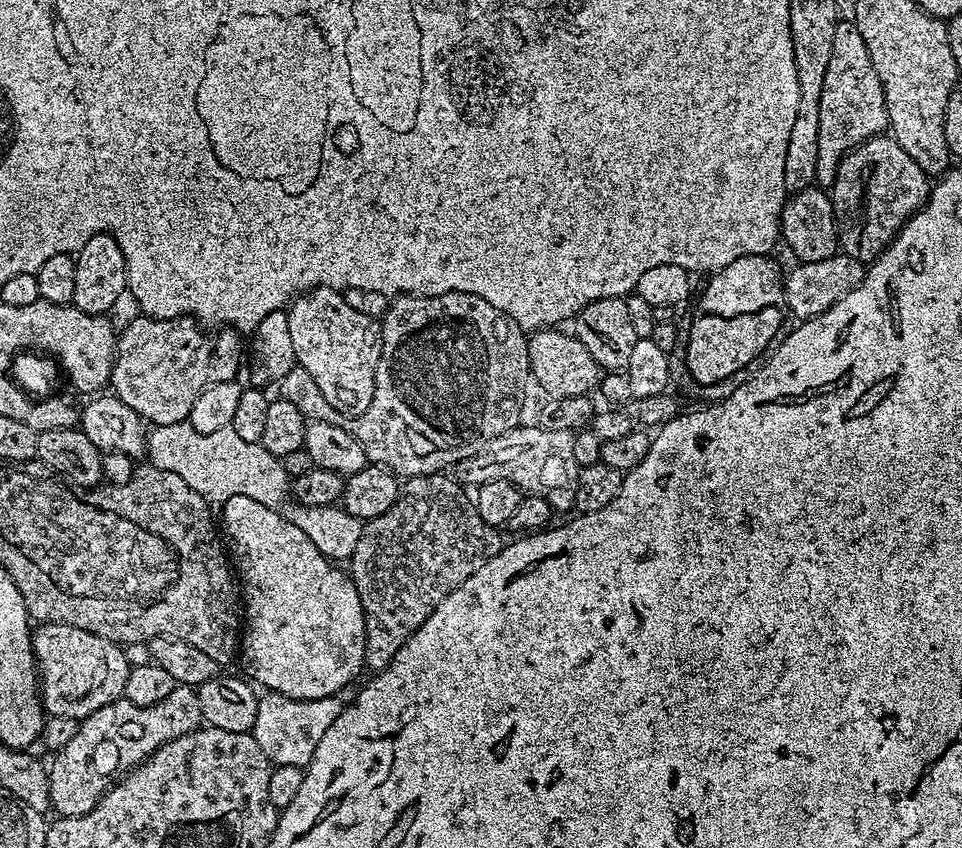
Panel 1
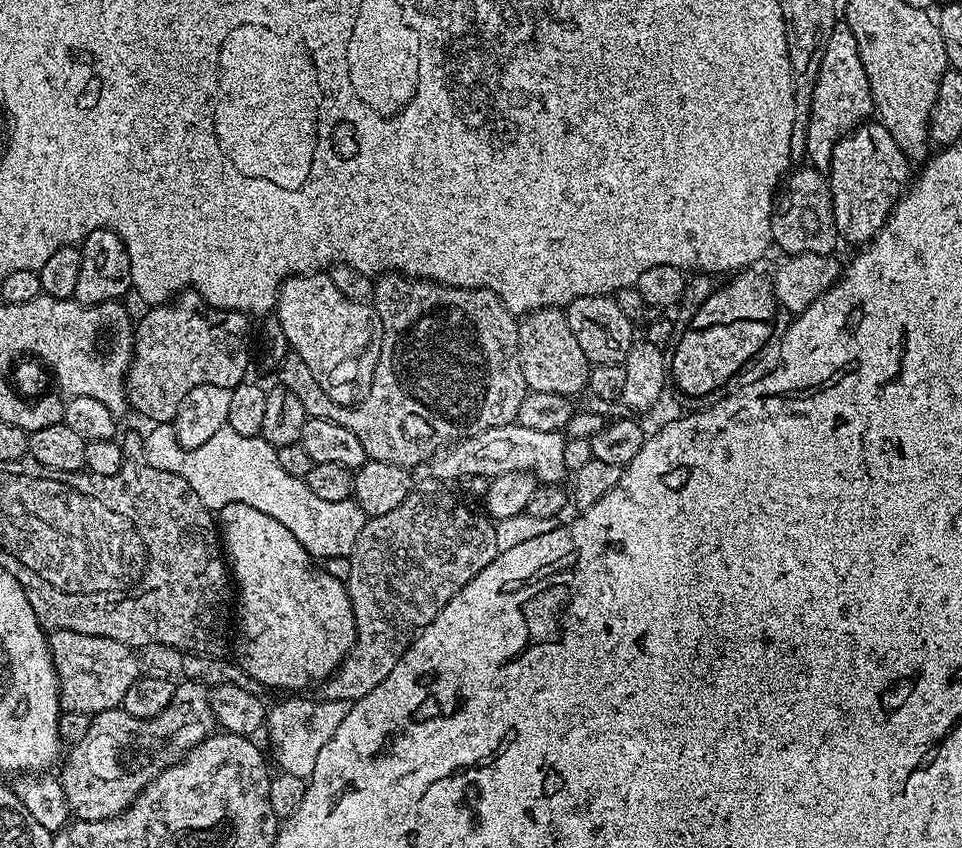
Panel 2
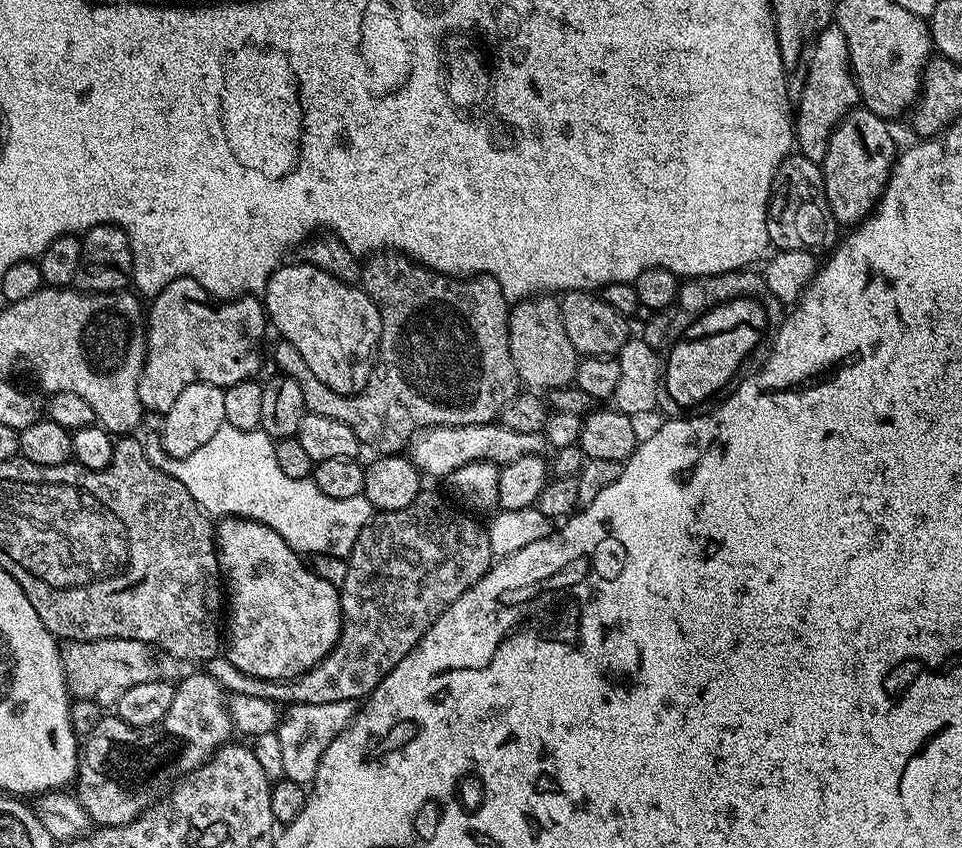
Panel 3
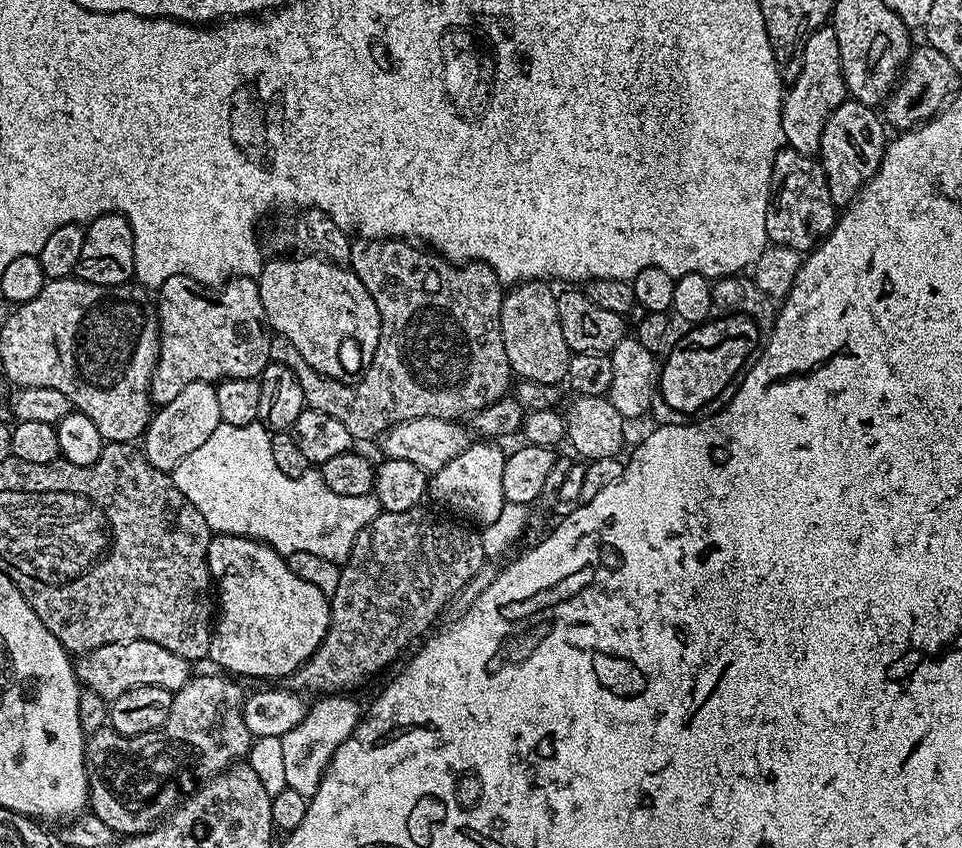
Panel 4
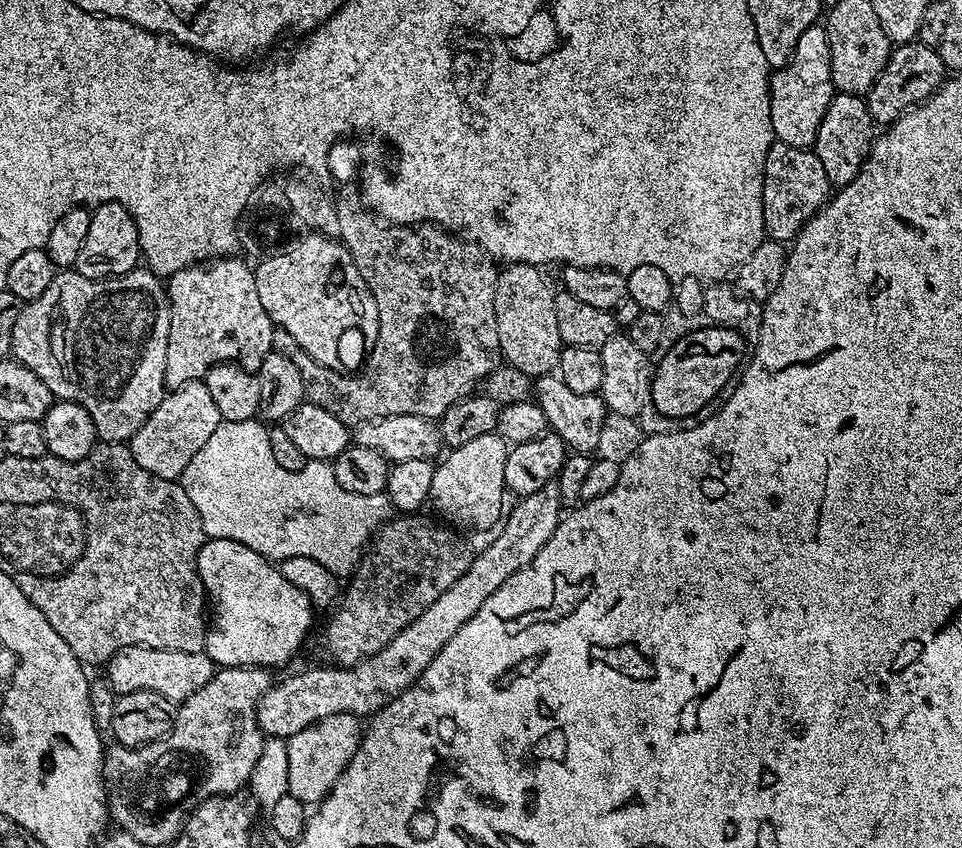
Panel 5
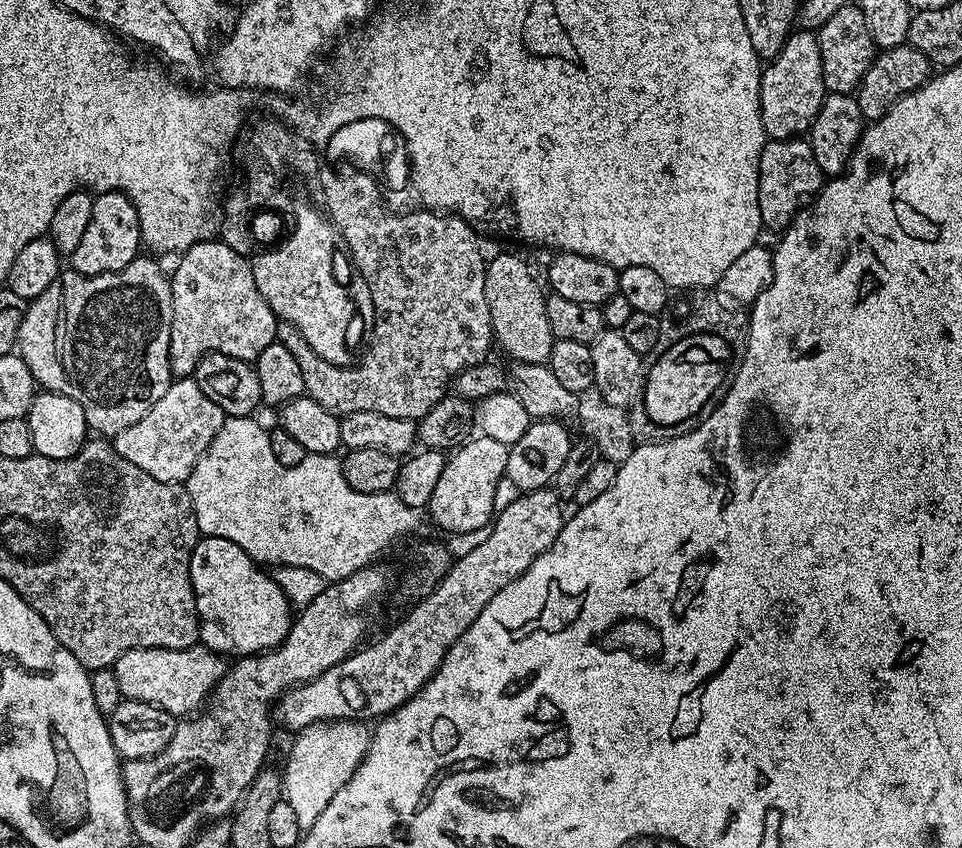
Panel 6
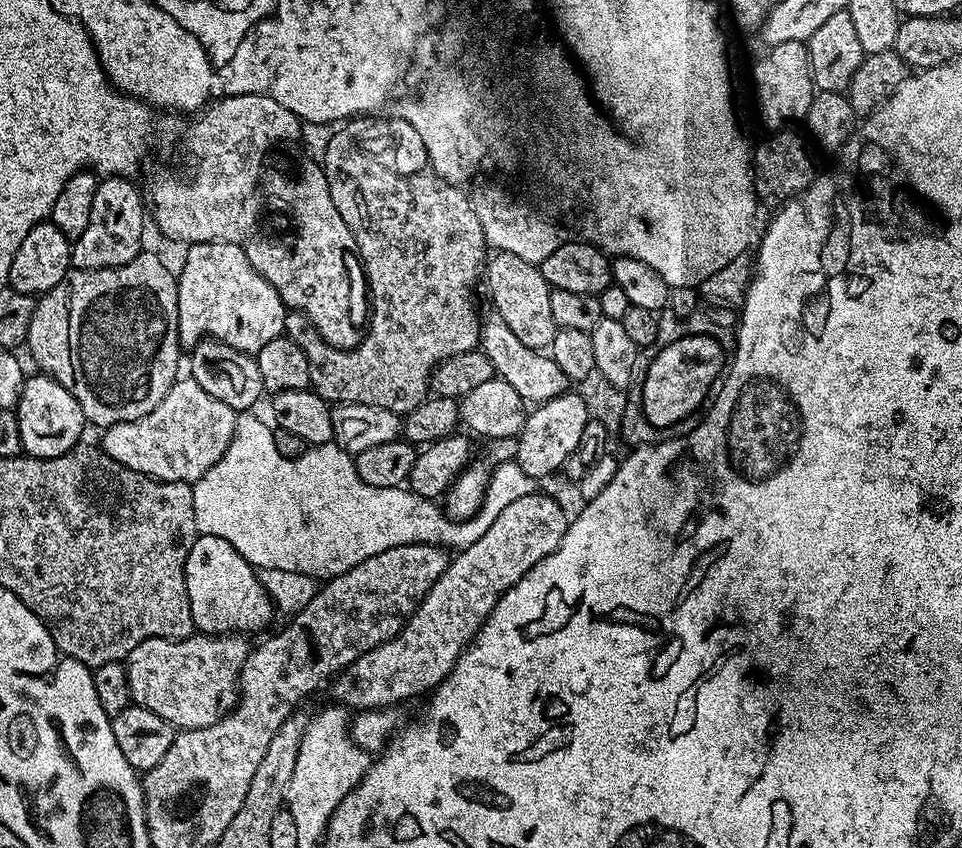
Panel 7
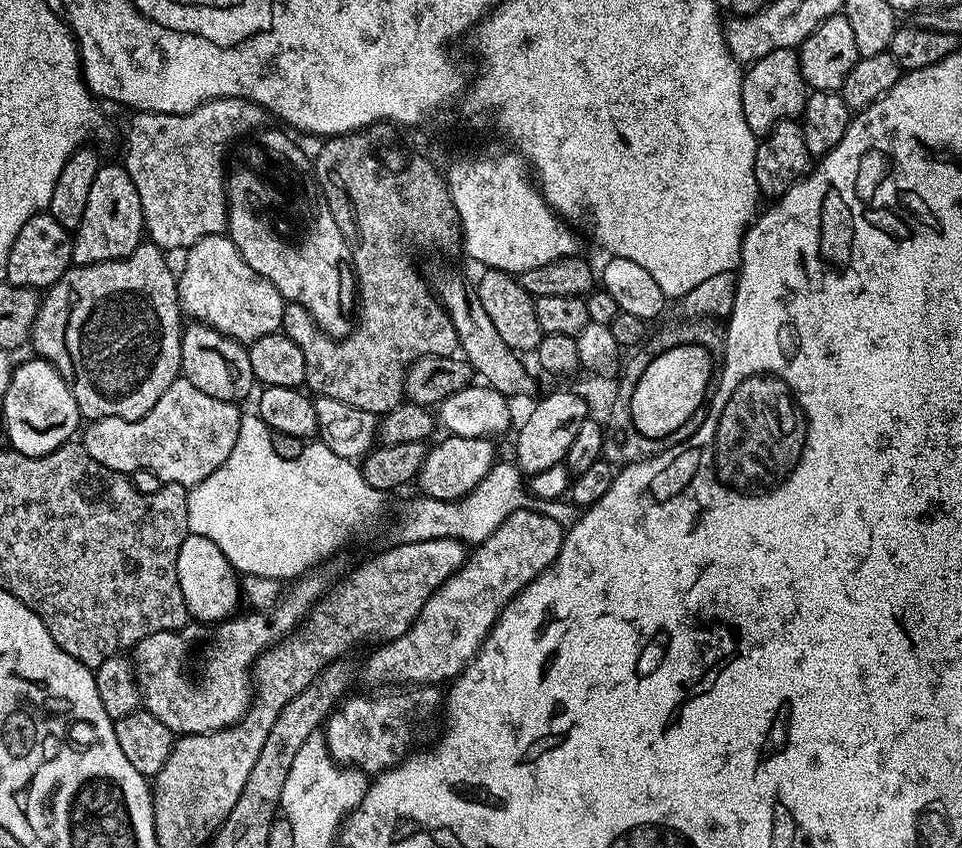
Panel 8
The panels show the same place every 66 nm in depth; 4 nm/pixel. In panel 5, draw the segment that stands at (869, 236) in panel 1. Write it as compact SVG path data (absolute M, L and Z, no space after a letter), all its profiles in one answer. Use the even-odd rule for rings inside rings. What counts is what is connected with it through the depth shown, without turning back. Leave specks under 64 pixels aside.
M836 92L833 95L830 106L826 106L822 126L818 126L814 145L818 162L822 162L822 170L826 170L829 185L843 186L856 178L872 148L874 139L872 128L874 129L874 122L868 113L868 101L864 96L845 92Z

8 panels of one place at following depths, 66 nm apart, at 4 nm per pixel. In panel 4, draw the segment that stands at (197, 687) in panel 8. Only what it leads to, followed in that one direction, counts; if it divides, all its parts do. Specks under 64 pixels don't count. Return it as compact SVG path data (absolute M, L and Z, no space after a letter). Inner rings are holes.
M119 640L113 644L95 648L93 652L83 653L75 661L76 679L87 691L97 692L111 702L118 694L134 690L138 686L158 686L175 694L190 679L190 661L158 646L158 642L145 640Z

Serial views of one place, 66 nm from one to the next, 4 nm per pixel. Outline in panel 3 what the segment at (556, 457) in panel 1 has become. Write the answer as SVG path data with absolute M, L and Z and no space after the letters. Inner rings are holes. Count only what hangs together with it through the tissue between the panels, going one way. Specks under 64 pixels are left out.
M499 422L491 424L471 424L470 426L442 426L434 424L430 428L422 428L413 432L406 445L406 455L414 467L420 469L425 477L442 476L448 478L452 472L467 463L479 460L488 461L497 466L514 462L523 456L535 456L543 453L546 441L538 432L522 434L518 430L510 430Z

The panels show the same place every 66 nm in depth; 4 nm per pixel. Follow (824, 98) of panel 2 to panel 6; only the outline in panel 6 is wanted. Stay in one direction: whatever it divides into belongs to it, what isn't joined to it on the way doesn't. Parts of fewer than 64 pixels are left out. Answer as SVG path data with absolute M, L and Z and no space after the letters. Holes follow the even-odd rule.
M796 30L760 74L760 113L768 140L800 138L811 129L826 95L820 38L812 30Z

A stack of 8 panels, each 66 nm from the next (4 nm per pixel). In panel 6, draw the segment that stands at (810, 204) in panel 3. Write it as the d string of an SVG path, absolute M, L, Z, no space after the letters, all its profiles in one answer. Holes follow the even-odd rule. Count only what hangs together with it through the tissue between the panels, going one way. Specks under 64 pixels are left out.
M804 138L768 140L758 162L758 210L760 223L775 234L783 233L796 213L824 187L826 177L814 158L811 143Z

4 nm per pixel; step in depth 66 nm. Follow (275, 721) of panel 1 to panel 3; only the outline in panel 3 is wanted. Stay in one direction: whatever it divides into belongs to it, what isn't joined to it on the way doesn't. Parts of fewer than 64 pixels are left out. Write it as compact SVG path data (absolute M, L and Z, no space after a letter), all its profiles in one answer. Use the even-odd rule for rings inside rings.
M357 701L318 702L317 704L294 704L283 713L274 733L274 741L280 747L280 768L283 779L293 780L305 786L311 785L318 774L318 762L334 738L346 730L346 726L356 716Z

